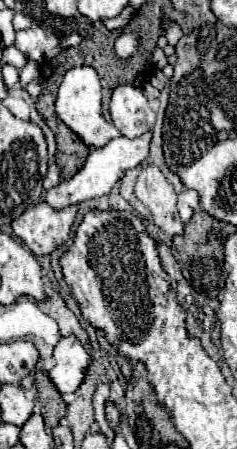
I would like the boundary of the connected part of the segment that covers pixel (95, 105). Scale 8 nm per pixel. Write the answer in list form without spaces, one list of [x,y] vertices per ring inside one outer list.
[[[80,66],[80,68],[72,68],[64,74],[64,80],[58,88],[58,96],[56,96],[56,114],[58,118],[72,130],[76,132],[76,136],[80,136],[80,140],[84,140],[84,144],[88,148],[102,148],[104,144],[108,144],[112,138],[118,138],[120,132],[114,128],[114,124],[110,124],[104,116],[102,116],[102,86],[100,86],[100,78],[96,74],[94,68],[90,66]]]

